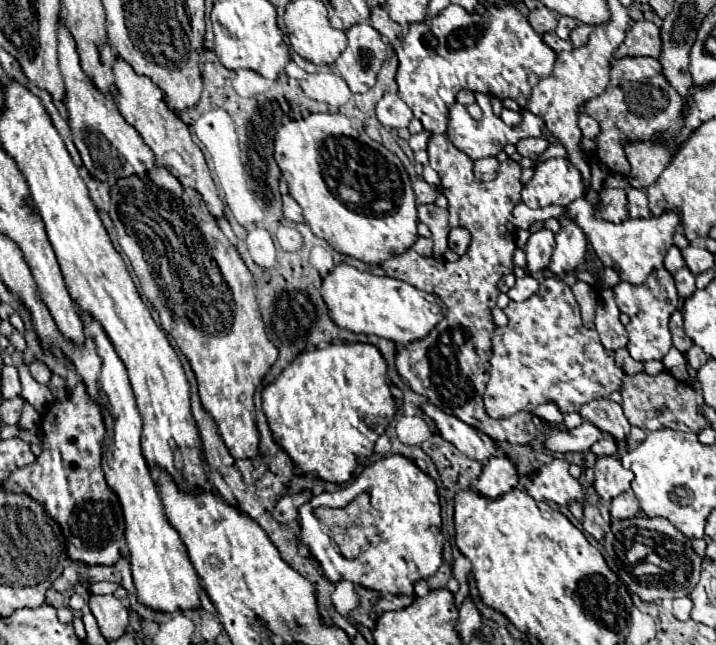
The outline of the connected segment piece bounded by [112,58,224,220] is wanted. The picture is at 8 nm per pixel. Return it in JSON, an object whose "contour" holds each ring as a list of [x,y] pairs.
{"contour":[[[122,58],[116,60],[112,70],[114,70],[114,84],[116,84],[114,100],[118,104],[118,110],[124,116],[124,120],[130,126],[134,126],[140,132],[142,140],[150,146],[150,150],[156,156],[156,164],[164,166],[172,176],[176,176],[184,188],[192,188],[194,192],[198,192],[202,196],[202,200],[206,202],[210,214],[216,220],[224,218],[224,204],[222,204],[216,184],[210,176],[204,154],[198,148],[198,144],[192,140],[188,126],[178,118],[178,114],[170,112],[160,88],[148,76],[136,74],[132,70],[132,66],[128,66]]]}

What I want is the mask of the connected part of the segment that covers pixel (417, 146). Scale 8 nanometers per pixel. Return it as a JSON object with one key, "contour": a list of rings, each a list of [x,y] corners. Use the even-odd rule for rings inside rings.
{"contour":[[[424,130],[424,132],[416,134],[416,136],[412,136],[408,142],[410,142],[410,148],[416,152],[416,150],[426,150],[426,146],[428,146],[430,138],[432,138],[432,134]]]}

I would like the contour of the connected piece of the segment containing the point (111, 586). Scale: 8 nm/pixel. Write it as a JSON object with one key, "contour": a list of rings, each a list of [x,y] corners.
{"contour":[[[97,582],[90,587],[89,594],[113,594],[118,587],[120,587],[120,585],[113,582]]]}

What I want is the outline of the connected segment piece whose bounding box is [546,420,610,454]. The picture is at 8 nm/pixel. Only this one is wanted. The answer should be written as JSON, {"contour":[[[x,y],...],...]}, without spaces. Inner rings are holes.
{"contour":[[[584,420],[584,424],[578,426],[578,428],[574,428],[572,432],[566,430],[566,428],[550,430],[546,434],[546,448],[552,450],[552,452],[562,452],[562,454],[564,452],[584,452],[594,442],[598,442],[602,438],[610,438],[610,434],[602,432],[592,422]]]}

